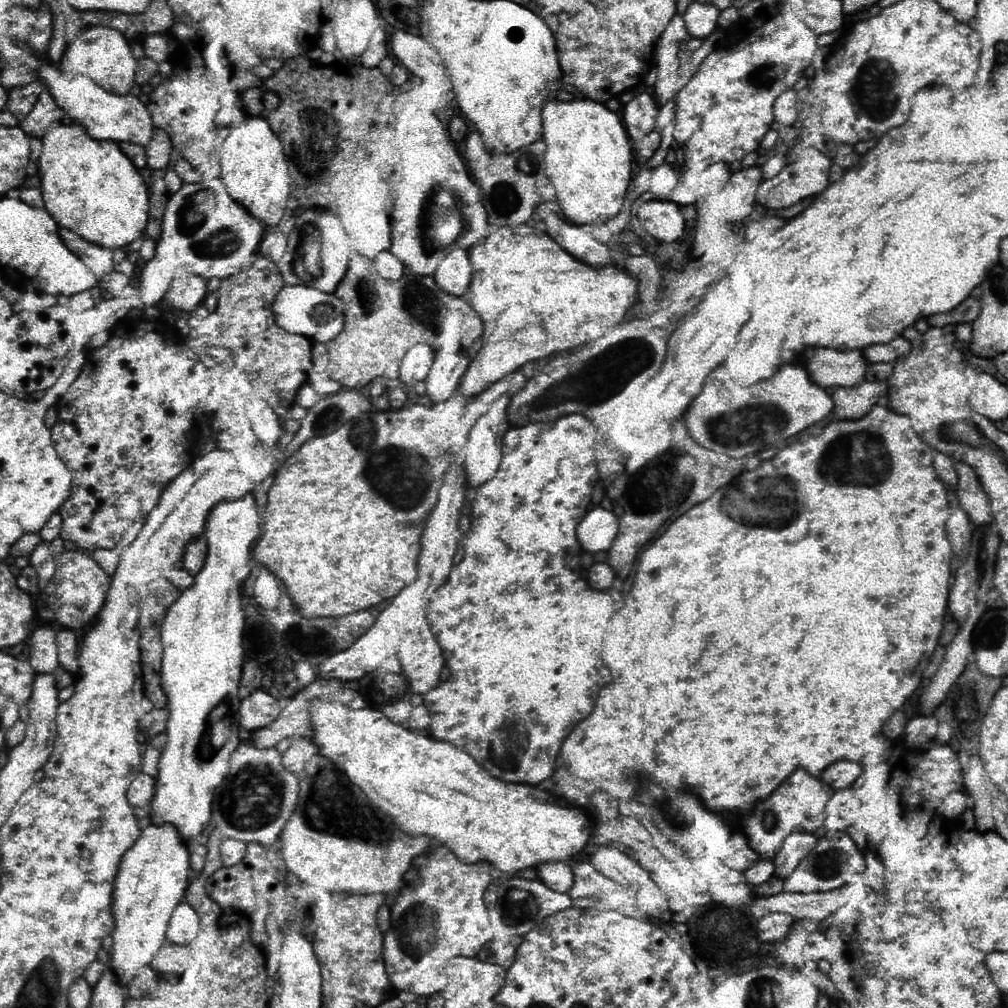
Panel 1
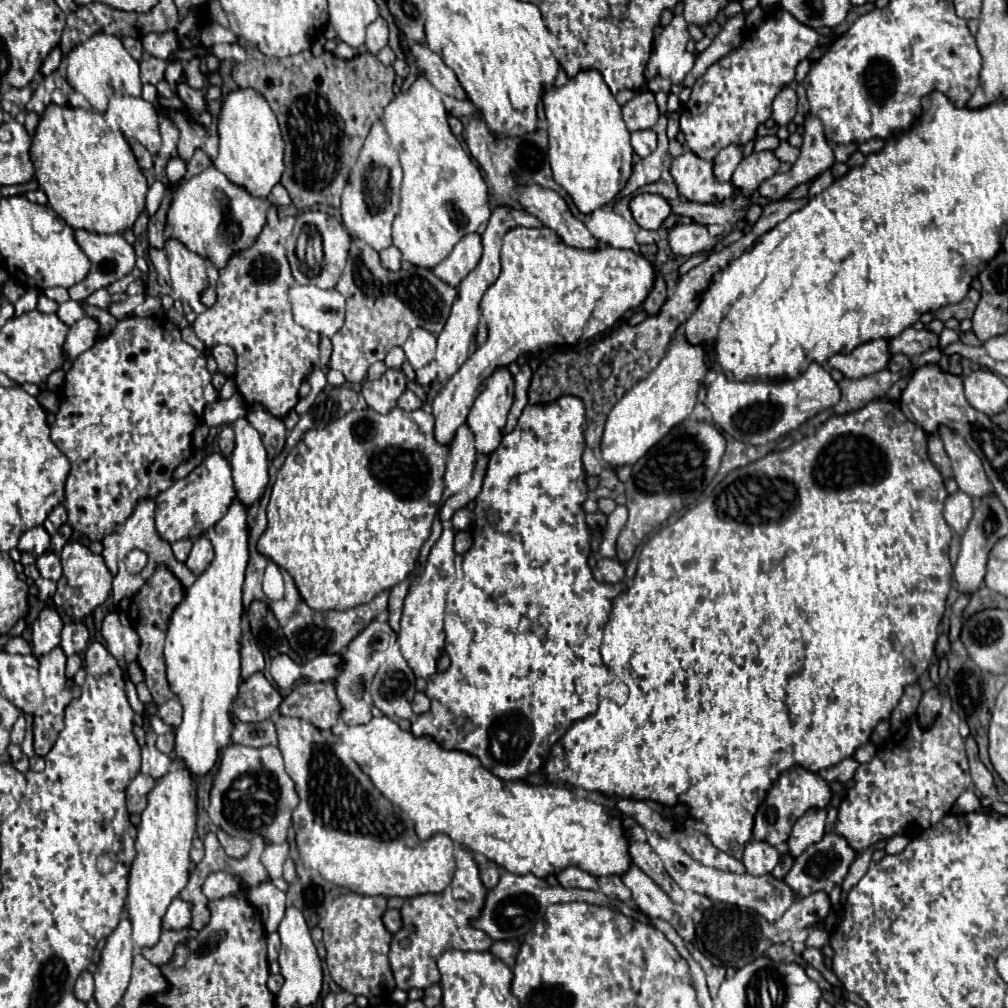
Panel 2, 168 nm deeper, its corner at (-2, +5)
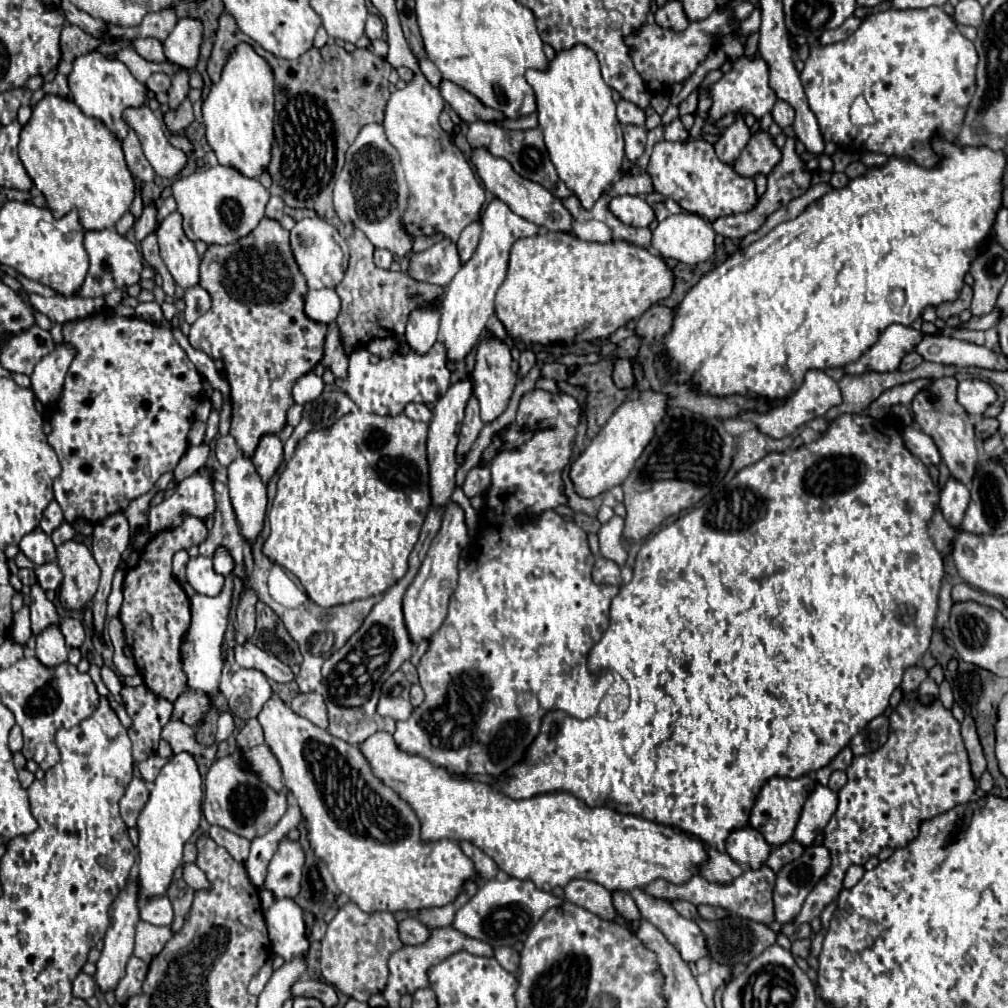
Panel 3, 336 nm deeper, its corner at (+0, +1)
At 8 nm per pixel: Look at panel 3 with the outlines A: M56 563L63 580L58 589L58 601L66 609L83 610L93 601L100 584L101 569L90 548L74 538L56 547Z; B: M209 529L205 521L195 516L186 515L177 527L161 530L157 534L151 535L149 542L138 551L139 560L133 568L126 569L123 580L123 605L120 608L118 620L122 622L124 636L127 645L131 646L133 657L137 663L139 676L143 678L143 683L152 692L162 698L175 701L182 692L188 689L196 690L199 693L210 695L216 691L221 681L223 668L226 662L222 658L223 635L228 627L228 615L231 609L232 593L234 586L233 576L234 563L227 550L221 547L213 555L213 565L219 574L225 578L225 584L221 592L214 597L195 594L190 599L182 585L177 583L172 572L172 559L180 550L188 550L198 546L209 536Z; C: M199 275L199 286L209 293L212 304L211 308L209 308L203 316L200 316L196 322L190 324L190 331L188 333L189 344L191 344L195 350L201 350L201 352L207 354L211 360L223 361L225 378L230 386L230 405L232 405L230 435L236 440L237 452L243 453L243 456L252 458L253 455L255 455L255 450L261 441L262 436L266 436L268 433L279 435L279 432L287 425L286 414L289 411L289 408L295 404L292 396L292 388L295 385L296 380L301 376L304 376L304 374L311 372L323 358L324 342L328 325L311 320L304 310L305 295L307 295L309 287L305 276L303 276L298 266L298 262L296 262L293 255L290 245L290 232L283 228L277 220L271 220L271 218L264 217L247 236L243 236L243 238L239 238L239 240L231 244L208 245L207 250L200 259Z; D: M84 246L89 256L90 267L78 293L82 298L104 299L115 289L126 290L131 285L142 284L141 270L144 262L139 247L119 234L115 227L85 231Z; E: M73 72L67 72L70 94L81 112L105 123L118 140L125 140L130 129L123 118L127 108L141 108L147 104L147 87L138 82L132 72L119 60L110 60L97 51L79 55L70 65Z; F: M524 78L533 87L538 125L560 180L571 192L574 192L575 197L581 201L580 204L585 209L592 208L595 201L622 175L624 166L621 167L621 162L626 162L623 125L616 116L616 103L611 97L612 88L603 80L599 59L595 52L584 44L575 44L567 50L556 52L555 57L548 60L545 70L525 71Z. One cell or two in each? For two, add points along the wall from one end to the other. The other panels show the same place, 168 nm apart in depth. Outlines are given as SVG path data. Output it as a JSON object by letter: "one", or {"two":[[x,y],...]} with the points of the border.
{"A":"one","B":{"two":[[190,599],[190,624],[180,647],[182,669],[186,676],[188,688]]},"C":"one","D":"one","E":"one","F":"one"}

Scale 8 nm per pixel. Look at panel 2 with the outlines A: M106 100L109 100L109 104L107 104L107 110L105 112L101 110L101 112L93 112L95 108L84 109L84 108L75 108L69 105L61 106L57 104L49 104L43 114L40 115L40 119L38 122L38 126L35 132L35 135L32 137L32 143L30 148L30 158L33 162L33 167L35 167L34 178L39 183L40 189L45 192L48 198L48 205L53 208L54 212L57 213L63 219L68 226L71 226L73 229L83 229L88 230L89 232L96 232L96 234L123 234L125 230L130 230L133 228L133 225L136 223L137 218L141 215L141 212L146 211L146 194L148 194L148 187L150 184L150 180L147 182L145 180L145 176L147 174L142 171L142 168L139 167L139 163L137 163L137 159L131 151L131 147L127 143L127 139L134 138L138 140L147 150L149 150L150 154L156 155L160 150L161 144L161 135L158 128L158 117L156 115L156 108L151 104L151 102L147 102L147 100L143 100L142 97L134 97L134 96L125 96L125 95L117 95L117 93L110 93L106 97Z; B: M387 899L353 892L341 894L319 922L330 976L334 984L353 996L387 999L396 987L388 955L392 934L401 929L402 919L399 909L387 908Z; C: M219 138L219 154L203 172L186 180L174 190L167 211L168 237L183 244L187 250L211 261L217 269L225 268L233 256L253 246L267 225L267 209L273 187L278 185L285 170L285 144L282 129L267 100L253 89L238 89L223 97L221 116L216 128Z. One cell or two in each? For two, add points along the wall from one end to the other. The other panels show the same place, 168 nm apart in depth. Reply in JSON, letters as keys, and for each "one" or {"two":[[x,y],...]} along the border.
{"A":{"two":[[101,112],[100,121],[110,130],[118,130],[126,139]]},"B":{"two":[[388,908],[382,914],[381,920],[384,927],[392,933]]},"C":{"two":[[213,165],[233,183],[244,187],[253,196],[267,201]]}}

